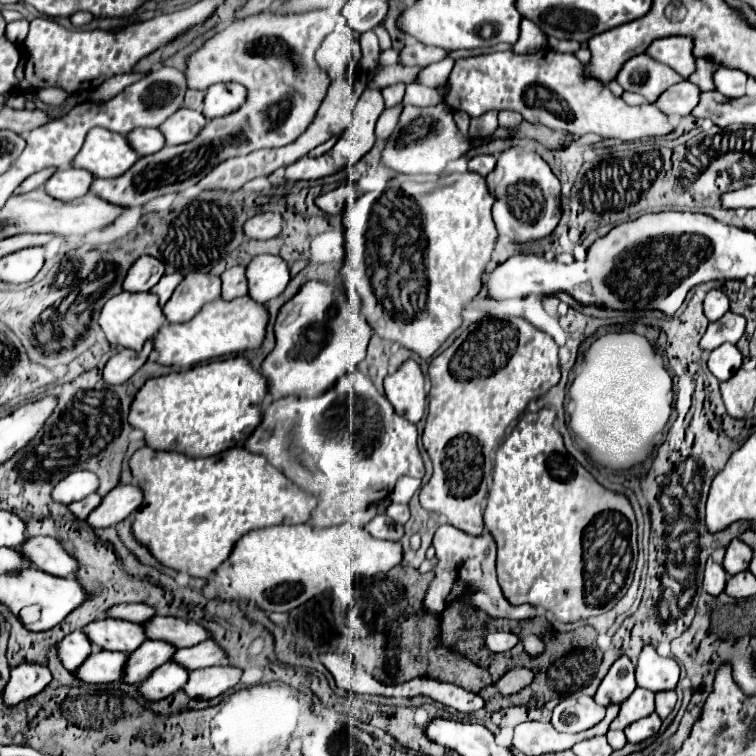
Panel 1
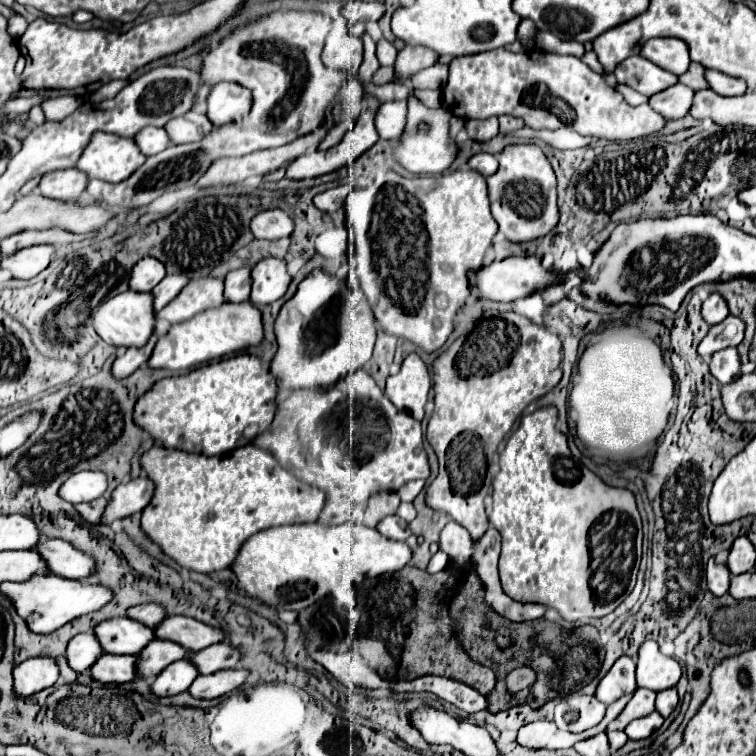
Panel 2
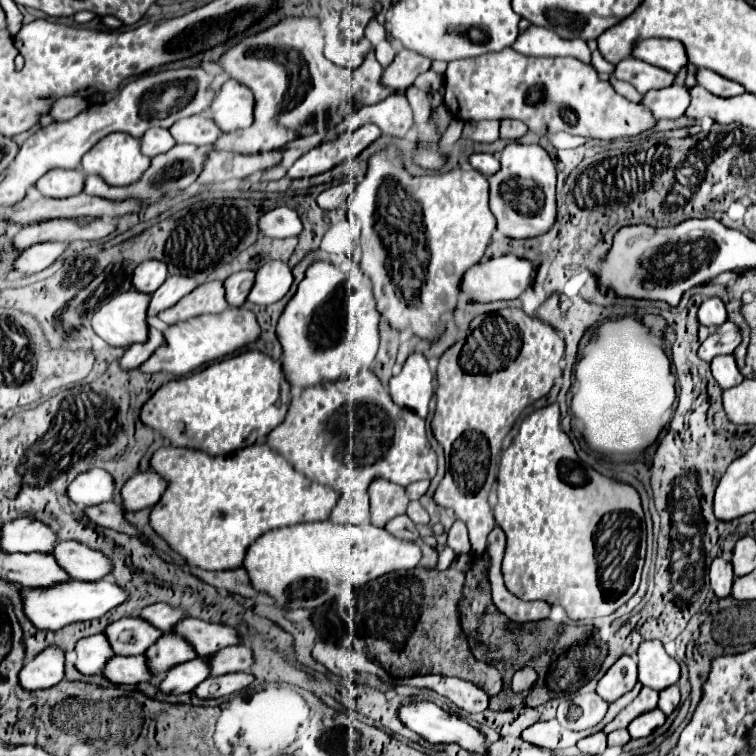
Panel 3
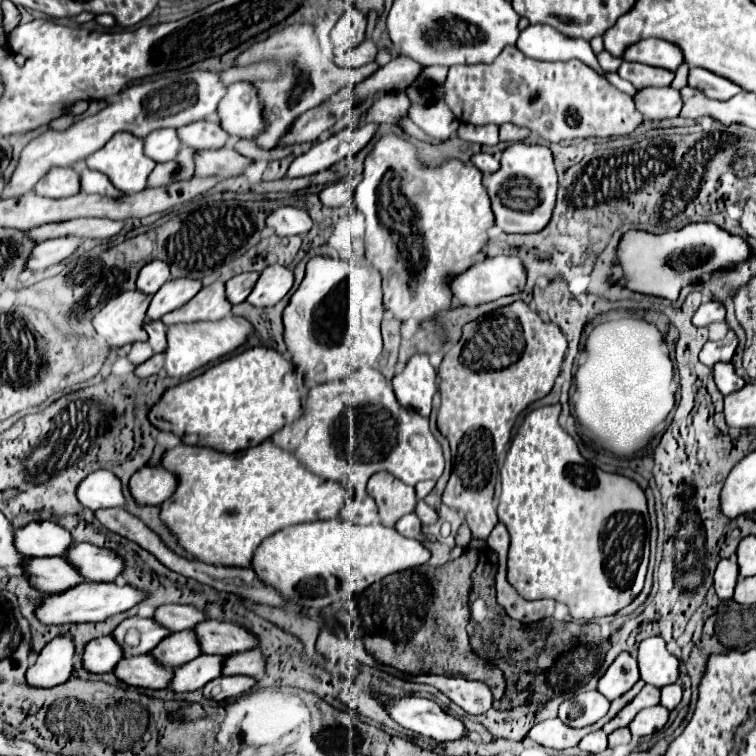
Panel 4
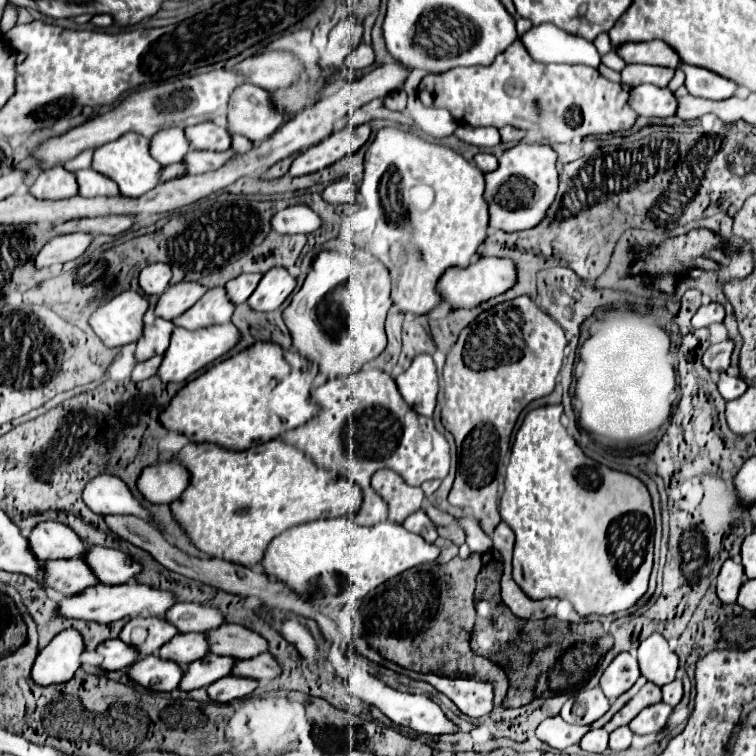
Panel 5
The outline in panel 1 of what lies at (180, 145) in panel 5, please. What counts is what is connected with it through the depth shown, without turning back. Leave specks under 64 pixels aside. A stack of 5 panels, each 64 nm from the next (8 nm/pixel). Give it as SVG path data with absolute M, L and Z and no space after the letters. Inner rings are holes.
M136 128L128 132L128 144L140 152L140 156L148 156L158 152L164 146L164 136L158 128Z

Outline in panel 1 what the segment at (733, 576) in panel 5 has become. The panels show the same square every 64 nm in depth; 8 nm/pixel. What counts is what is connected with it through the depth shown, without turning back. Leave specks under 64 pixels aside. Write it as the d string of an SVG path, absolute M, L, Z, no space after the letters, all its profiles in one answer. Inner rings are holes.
M712 560L706 562L706 570L704 570L704 580L702 580L702 588L710 594L710 596L718 596L724 590L728 576L724 572L724 568Z

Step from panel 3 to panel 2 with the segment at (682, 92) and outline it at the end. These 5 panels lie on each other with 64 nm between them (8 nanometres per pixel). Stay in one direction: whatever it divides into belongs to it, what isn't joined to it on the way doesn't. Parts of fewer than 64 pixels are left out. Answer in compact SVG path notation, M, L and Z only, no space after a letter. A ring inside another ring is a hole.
M678 82L672 88L666 88L664 92L658 92L656 96L652 96L648 104L656 112L660 112L666 120L678 120L688 114L692 106L692 98L694 98L694 90Z

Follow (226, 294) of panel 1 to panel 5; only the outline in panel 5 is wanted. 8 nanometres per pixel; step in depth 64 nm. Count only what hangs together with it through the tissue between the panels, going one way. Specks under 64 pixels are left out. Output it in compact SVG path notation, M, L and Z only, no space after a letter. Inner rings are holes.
M240 274L238 278L230 280L230 282L226 284L228 298L230 298L234 304L246 302L248 296L256 290L260 278L262 278L262 274Z

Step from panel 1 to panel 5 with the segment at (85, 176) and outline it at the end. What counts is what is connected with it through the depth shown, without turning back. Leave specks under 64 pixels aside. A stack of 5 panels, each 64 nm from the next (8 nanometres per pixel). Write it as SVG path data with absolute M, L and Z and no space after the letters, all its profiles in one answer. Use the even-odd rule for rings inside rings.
M62 166L50 168L36 178L36 182L30 186L30 194L36 198L46 198L46 200L76 196L78 194L76 174L68 172Z

